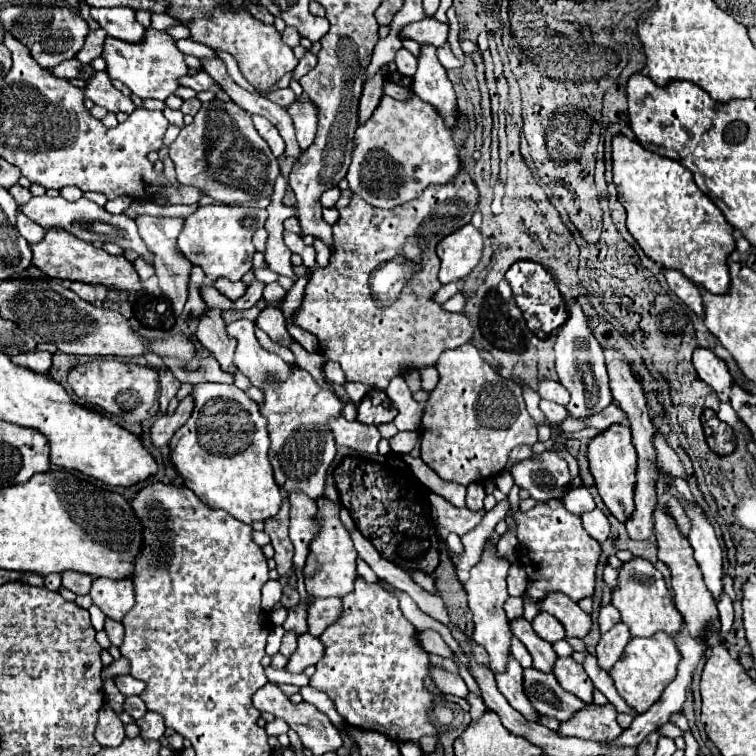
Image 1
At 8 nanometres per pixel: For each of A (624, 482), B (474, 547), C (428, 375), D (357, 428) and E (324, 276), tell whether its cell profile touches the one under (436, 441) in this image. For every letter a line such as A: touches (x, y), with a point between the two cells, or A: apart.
A: apart
B: apart
C: touches (438, 378)
D: apart
E: touches (450, 349)

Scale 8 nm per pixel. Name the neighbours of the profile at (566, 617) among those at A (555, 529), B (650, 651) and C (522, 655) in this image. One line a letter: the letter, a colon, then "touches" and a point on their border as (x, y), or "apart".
A: touches (557, 592)
B: apart
C: apart

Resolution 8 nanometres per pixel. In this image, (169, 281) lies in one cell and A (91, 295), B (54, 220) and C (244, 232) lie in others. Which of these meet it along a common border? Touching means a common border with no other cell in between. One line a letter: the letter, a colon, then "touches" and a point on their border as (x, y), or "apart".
A: apart
B: touches (143, 241)
C: touches (180, 232)

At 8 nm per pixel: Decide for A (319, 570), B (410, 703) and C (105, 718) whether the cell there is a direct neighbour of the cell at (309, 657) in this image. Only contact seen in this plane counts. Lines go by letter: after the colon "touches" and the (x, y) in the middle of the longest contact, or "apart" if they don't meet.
A: apart
B: touches (324, 650)
C: apart

